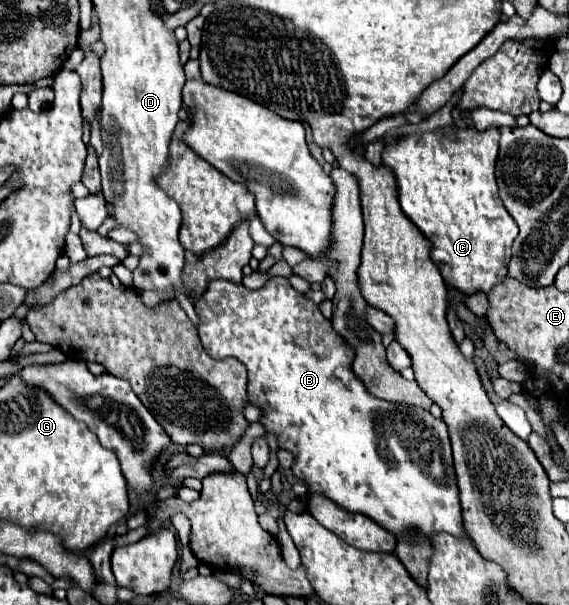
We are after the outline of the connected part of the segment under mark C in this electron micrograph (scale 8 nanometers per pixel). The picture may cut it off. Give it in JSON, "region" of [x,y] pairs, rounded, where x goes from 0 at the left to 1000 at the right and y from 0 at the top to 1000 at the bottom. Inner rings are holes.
{"region":[[[800,212],[803,231],[789,231],[764,215],[743,225],[712,225],[701,235],[677,241],[673,271],[698,291],[701,334],[712,357],[757,397],[761,430],[779,446],[782,469],[796,479],[828,489],[835,483],[859,483],[891,456],[891,433],[898,430],[898,403],[912,383],[905,364],[888,347],[870,298],[870,264],[877,238],[877,212],[838,218],[835,212]]]}

